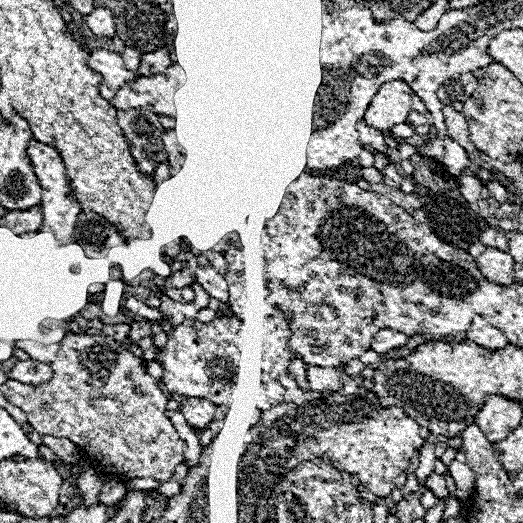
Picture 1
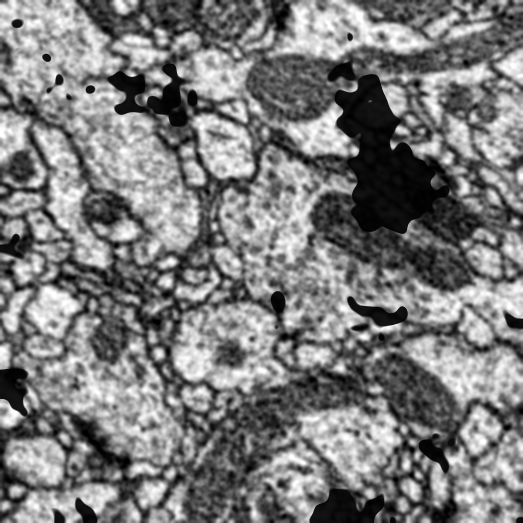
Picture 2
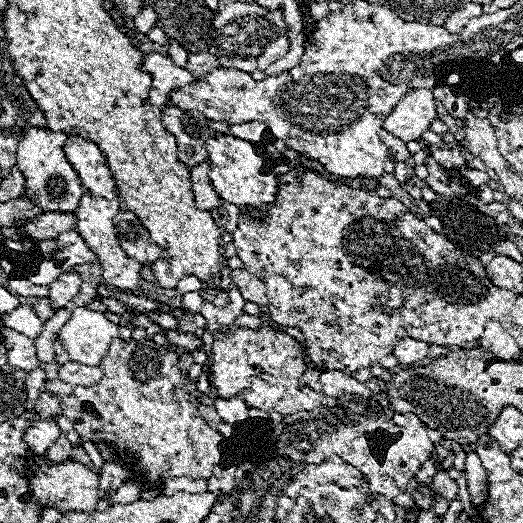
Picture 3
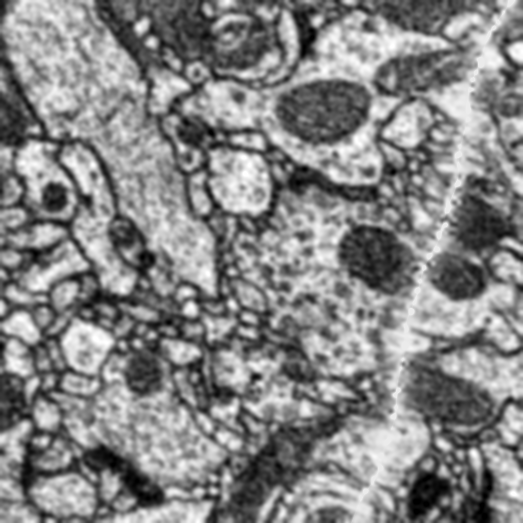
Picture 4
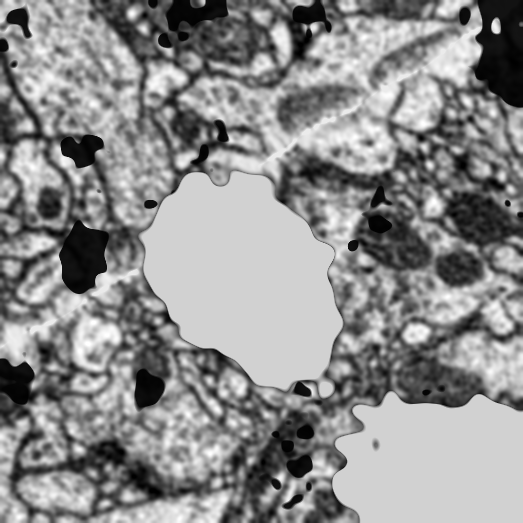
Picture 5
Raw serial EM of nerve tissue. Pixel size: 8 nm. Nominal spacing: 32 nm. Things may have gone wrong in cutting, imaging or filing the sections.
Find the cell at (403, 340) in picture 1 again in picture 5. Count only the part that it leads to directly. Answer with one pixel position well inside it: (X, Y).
(412, 334)

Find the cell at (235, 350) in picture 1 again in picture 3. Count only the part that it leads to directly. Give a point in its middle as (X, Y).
(265, 366)

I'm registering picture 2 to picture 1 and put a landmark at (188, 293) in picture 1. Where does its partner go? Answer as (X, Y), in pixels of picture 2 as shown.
(202, 273)

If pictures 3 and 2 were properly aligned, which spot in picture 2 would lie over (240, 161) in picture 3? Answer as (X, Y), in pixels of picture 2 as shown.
(225, 138)

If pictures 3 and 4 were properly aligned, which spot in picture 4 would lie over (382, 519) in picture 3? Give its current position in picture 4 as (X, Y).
(384, 511)

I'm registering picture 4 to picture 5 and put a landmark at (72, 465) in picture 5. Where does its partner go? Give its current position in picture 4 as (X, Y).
(78, 470)

